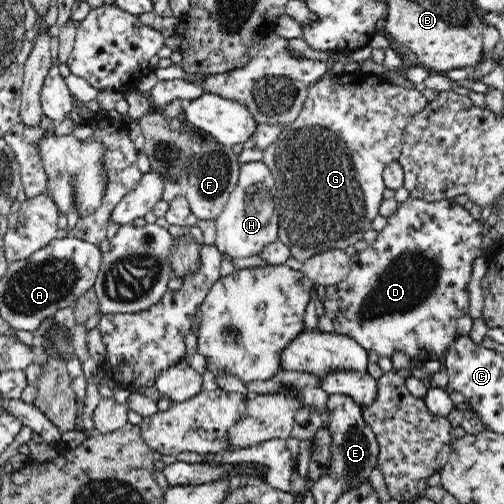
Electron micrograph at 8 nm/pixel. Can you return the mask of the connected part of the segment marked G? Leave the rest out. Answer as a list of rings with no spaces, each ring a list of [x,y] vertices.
[[[362,69],[352,73],[343,72],[336,75],[329,72],[309,87],[308,97],[300,111],[299,118],[286,125],[286,128],[280,132],[277,142],[264,151],[263,157],[263,160],[273,174],[277,188],[278,240],[288,247],[290,257],[296,258],[296,260],[300,260],[303,263],[307,258],[318,253],[323,253],[334,248],[345,249],[347,246],[352,246],[355,242],[358,242],[358,240],[363,240],[362,234],[366,230],[371,229],[372,220],[378,216],[381,203],[383,202],[383,192],[386,190],[386,185],[384,185],[383,181],[383,169],[386,165],[398,160],[401,154],[404,132],[406,132],[408,124],[410,124],[416,114],[420,114],[420,111],[428,106],[428,103],[424,94],[415,88],[396,86],[396,84],[384,78],[383,75],[368,74],[368,72]]]

